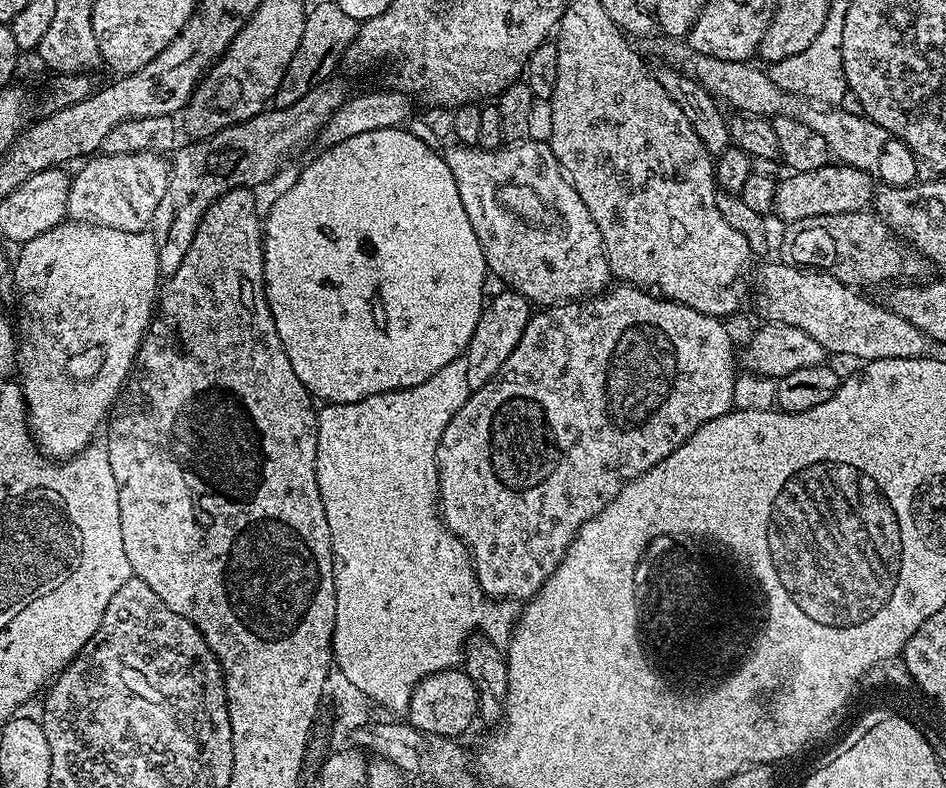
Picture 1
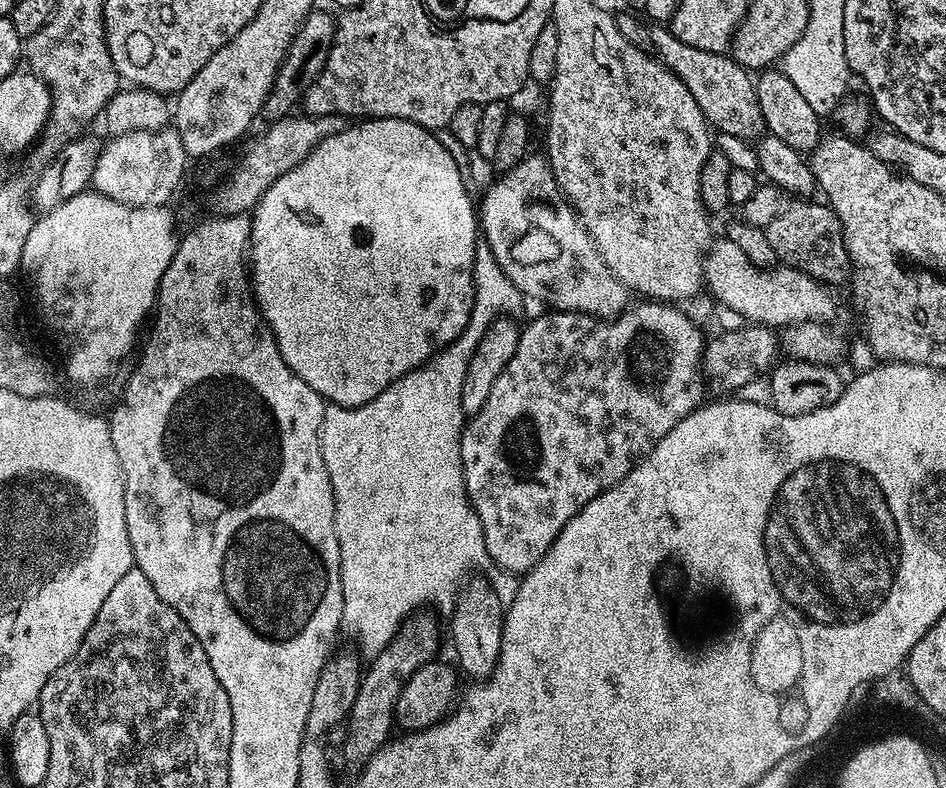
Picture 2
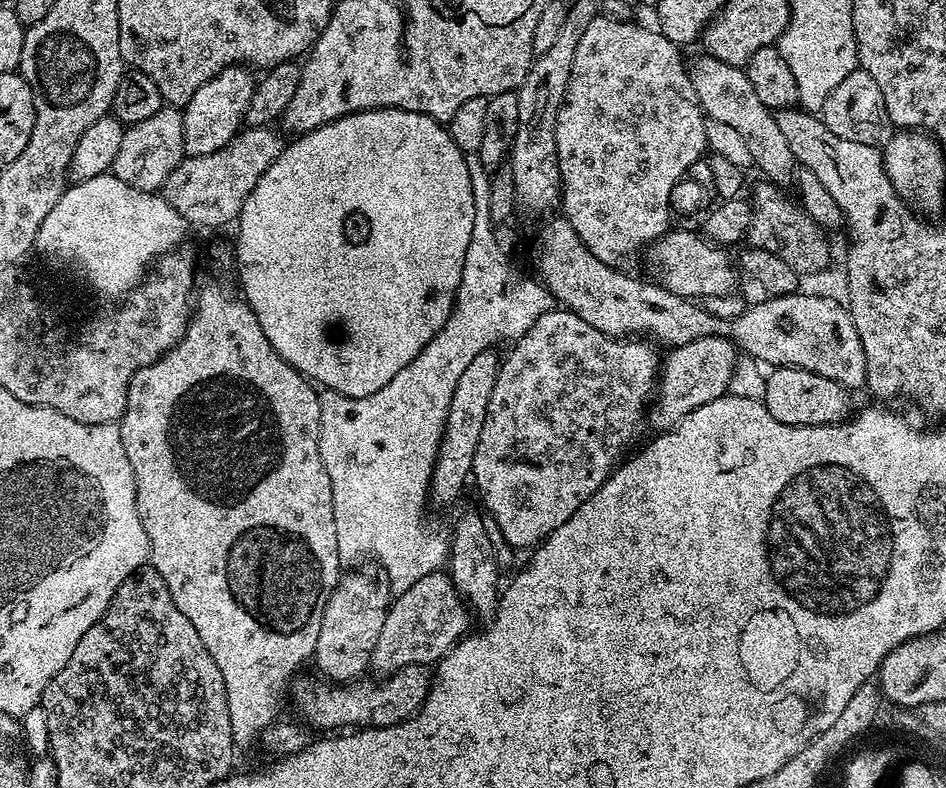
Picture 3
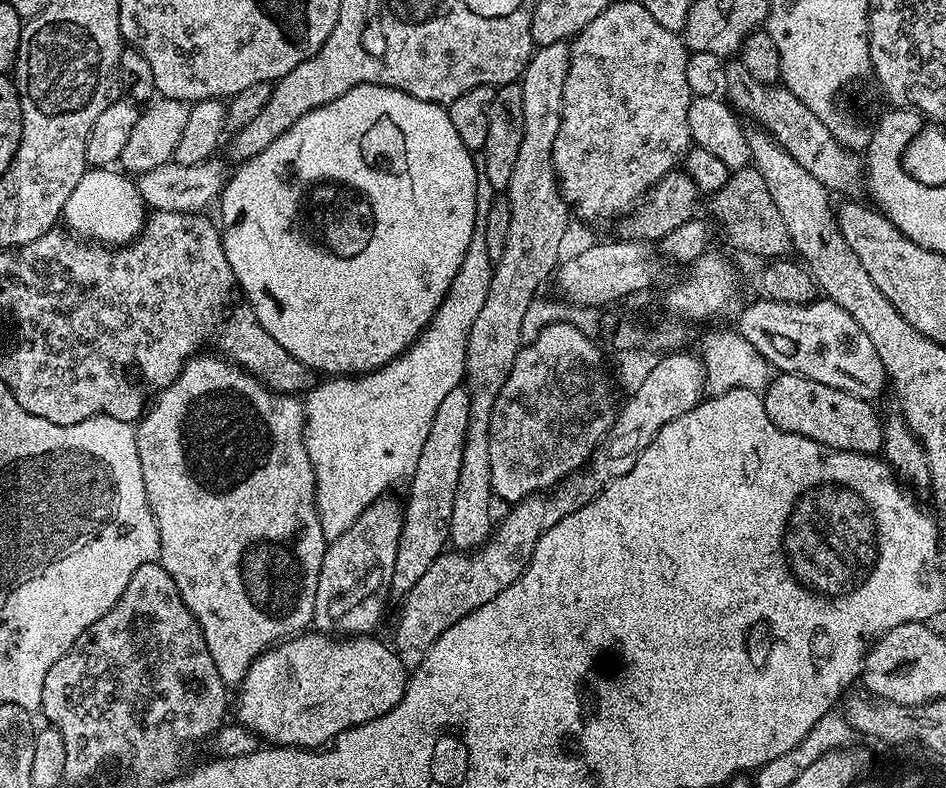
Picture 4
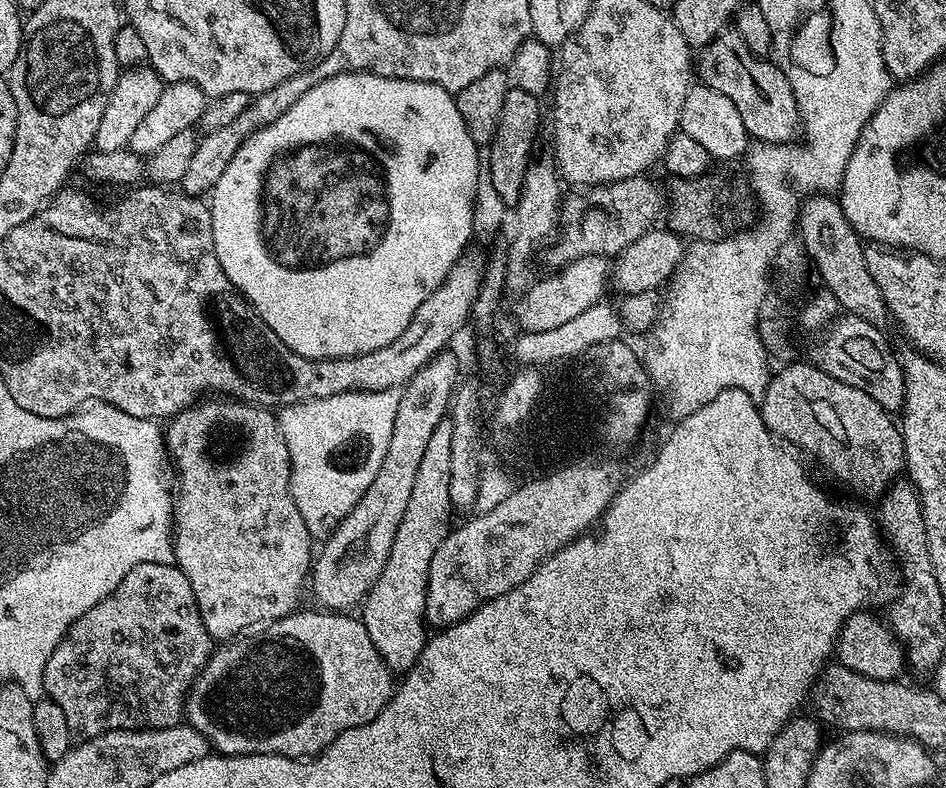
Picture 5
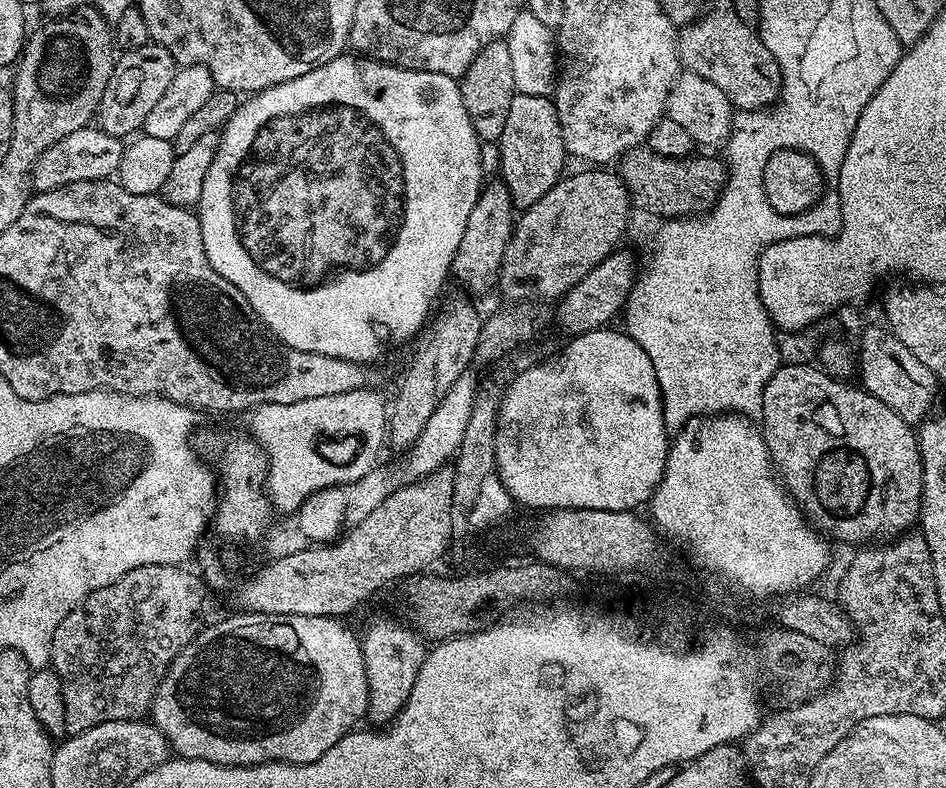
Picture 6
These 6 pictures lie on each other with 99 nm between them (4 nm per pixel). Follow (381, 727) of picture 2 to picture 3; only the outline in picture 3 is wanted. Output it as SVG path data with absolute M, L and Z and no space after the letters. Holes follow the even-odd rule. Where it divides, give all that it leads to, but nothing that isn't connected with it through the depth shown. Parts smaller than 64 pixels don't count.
M439 571L418 578L410 590L399 593L389 603L386 622L382 622L382 631L374 645L371 671L391 674L415 664L435 665L469 631L468 616L470 609L452 585L451 576Z

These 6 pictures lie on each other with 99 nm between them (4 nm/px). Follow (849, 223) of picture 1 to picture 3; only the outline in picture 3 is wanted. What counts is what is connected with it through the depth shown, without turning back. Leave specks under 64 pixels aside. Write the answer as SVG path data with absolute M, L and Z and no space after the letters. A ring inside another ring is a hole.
M760 182L750 195L752 221L746 240L751 247L774 254L790 266L801 278L820 272L832 260L832 248L828 245L825 229L822 229L804 213L793 199L787 200L781 189L771 182Z

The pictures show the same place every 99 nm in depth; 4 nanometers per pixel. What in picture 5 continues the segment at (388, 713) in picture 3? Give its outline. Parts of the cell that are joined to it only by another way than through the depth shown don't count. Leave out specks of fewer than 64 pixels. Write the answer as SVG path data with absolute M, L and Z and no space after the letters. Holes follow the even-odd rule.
M297 610L281 620L271 621L267 626L261 627L255 634L245 635L243 638L233 639L219 645L209 656L206 666L203 668L184 697L184 716L190 727L196 728L214 746L215 751L222 756L245 756L246 754L270 754L271 756L285 756L291 760L302 760L319 756L325 748L328 748L346 730L354 726L368 724L382 709L388 705L394 691L393 673L388 663L378 654L374 642L370 642L370 634L366 634L366 626L363 619L352 614L337 614L327 610L315 610L316 612L304 612Z

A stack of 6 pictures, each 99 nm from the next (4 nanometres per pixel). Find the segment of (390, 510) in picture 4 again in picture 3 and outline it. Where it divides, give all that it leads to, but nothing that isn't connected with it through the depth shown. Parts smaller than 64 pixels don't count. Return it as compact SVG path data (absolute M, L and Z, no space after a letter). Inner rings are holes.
M364 562L341 575L322 610L322 628L318 630L314 665L325 681L344 686L361 679L369 671L389 603L388 575L379 564Z

